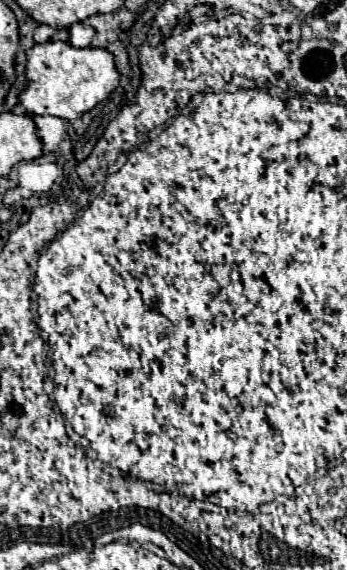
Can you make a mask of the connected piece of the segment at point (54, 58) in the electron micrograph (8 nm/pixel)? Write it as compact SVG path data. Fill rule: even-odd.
M67 41L37 43L27 51L27 87L21 93L21 105L33 115L55 115L77 119L107 99L119 85L119 71L109 49L85 47L77 49Z

